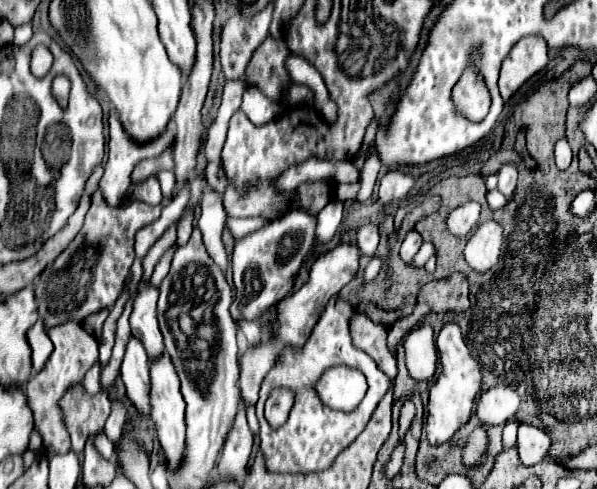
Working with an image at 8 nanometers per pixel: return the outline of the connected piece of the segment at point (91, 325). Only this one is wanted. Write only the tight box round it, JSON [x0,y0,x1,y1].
[81,308,109,338]

